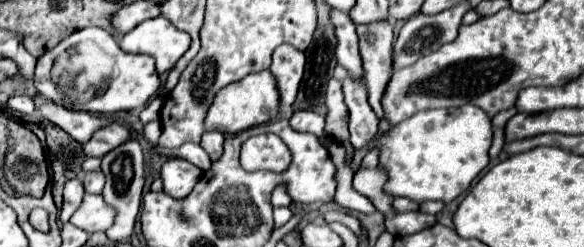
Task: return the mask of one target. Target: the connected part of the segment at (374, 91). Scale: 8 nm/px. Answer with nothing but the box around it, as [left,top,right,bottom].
[357,24,393,118]

